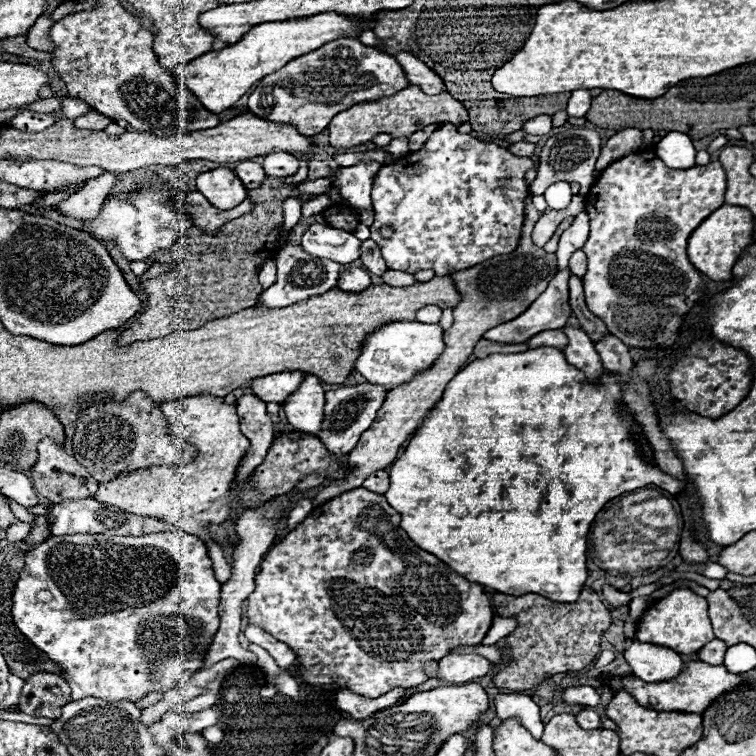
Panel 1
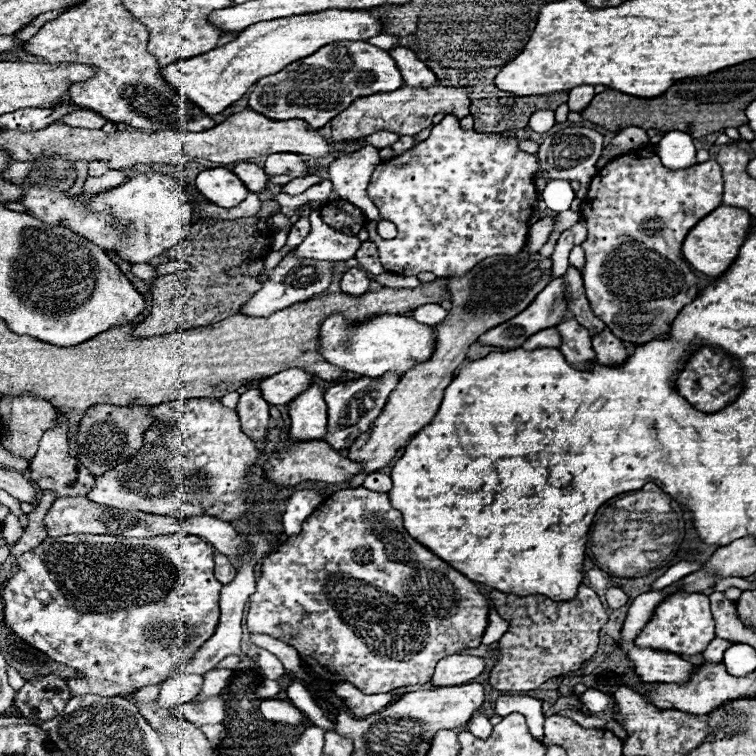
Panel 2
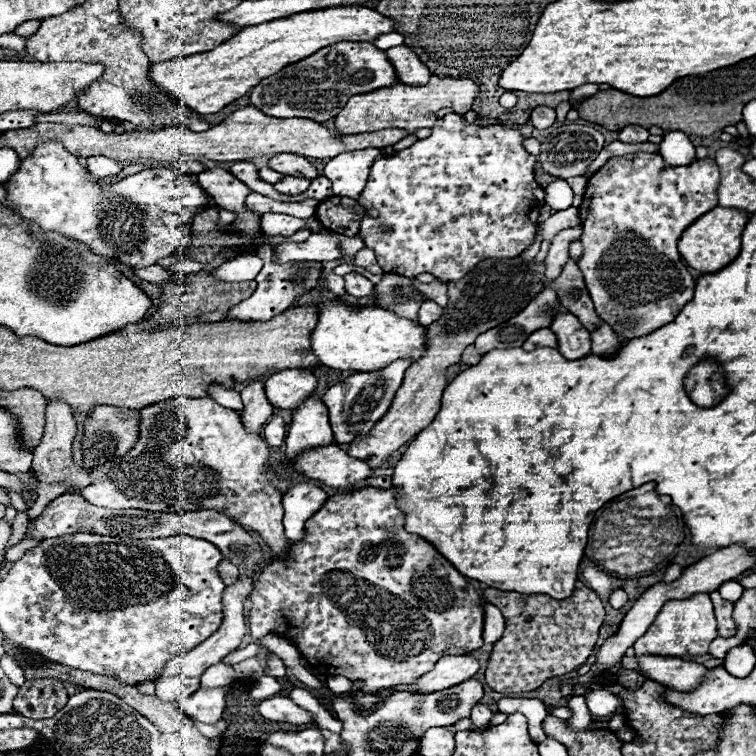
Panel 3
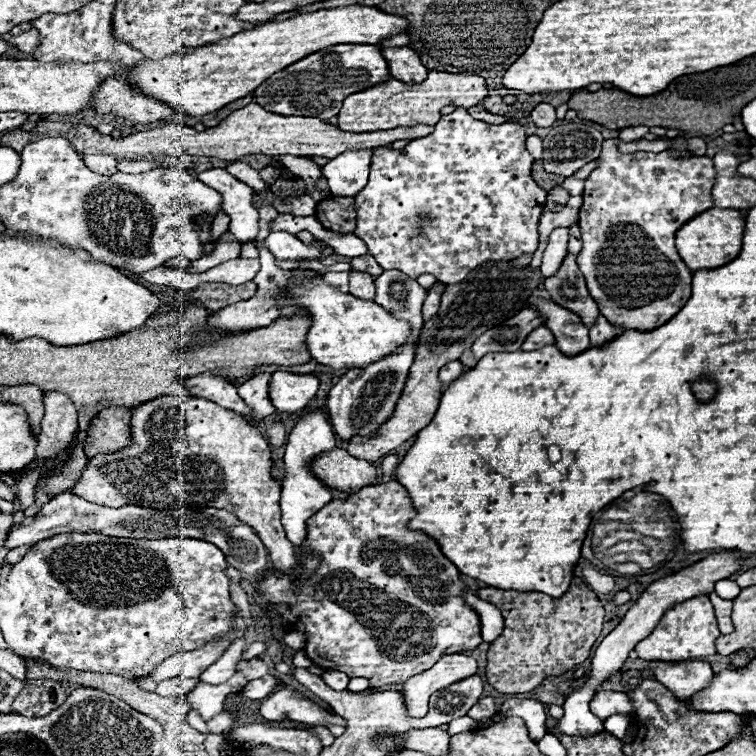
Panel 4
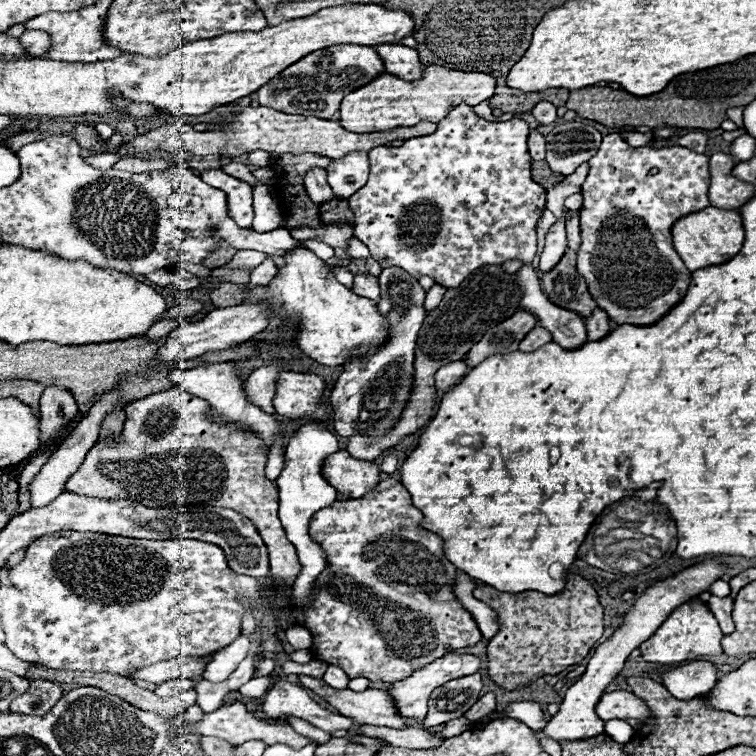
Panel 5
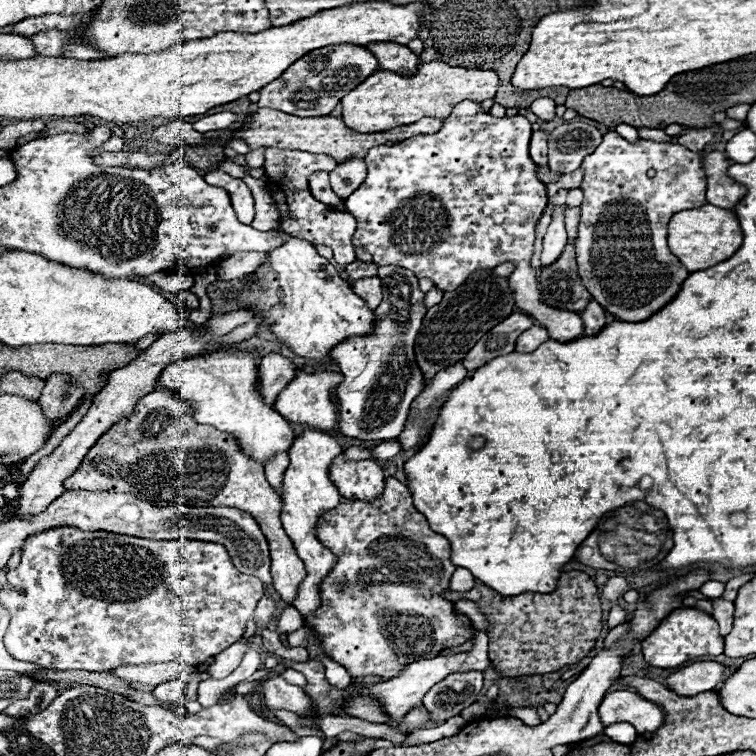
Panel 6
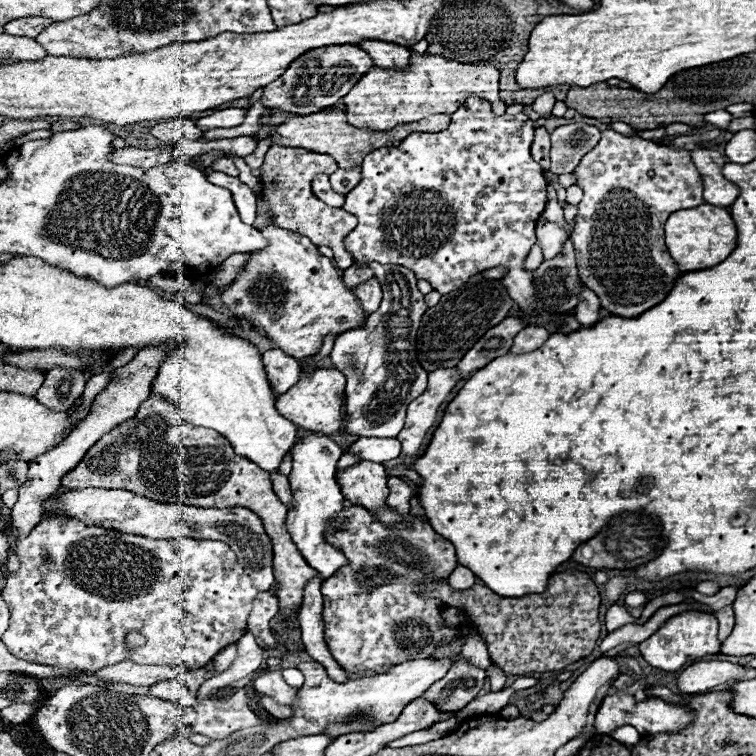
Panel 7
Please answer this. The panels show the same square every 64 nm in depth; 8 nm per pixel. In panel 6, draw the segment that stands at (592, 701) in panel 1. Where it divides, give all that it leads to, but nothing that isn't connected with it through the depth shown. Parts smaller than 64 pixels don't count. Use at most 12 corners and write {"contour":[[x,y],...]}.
{"contour":[[626,690],[606,694],[598,708],[604,726],[630,722],[656,732],[664,712]]}

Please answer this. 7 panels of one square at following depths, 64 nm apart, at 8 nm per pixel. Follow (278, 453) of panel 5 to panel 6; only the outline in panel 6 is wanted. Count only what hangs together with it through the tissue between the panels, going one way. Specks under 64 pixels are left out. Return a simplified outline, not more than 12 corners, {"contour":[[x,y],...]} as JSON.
{"contour":[[288,452],[266,464],[266,478],[282,494],[282,476],[288,468]]}

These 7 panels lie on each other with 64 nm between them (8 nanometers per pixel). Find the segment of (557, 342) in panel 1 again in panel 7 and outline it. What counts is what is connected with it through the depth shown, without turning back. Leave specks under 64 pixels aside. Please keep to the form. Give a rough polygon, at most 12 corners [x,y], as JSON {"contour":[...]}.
{"contour":[[542,326],[524,328],[512,344],[515,354],[540,348],[550,336]]}

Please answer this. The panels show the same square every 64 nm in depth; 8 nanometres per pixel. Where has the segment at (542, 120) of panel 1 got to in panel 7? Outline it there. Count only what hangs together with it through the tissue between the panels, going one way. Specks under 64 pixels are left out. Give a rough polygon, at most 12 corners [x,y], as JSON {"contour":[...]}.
{"contour":[[550,92],[538,96],[532,110],[542,118],[552,116],[554,96]]}

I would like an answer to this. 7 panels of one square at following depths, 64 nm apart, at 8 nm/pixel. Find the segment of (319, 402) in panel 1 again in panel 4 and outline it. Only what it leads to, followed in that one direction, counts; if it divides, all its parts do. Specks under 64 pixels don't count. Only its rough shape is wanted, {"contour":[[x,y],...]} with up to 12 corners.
{"contour":[[320,408],[298,416],[286,442],[282,524],[294,546],[332,498],[310,460],[336,446]]}

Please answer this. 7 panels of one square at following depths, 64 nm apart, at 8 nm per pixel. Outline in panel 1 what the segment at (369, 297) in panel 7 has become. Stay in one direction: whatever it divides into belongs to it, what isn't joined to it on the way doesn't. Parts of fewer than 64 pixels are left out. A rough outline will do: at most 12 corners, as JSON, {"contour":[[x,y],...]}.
{"contour":[[348,268],[340,274],[338,288],[362,292],[372,284],[364,268]]}

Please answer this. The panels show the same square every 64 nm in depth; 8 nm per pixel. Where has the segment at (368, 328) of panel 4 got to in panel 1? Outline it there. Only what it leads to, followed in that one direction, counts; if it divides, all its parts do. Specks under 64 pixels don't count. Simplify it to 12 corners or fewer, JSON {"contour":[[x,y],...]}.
{"contour":[[392,322],[362,344],[356,370],[388,392],[442,354],[442,328]]}

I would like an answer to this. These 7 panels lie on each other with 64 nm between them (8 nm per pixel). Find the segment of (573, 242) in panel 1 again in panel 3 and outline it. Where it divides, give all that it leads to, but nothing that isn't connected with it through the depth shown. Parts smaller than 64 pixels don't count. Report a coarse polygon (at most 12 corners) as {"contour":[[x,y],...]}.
{"contour":[[581,225],[558,232],[546,256],[546,276],[558,278],[568,246],[580,240]]}

